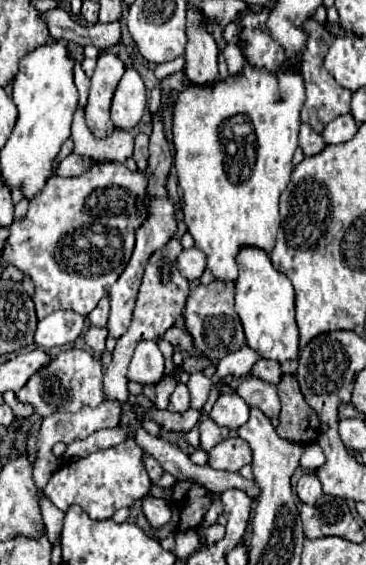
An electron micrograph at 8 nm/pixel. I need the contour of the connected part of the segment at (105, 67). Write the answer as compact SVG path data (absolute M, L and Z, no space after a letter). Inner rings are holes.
M104 51L98 57L98 67L92 75L92 87L86 105L86 125L96 139L104 139L116 129L110 119L110 105L122 75L124 63L118 59L118 55Z

